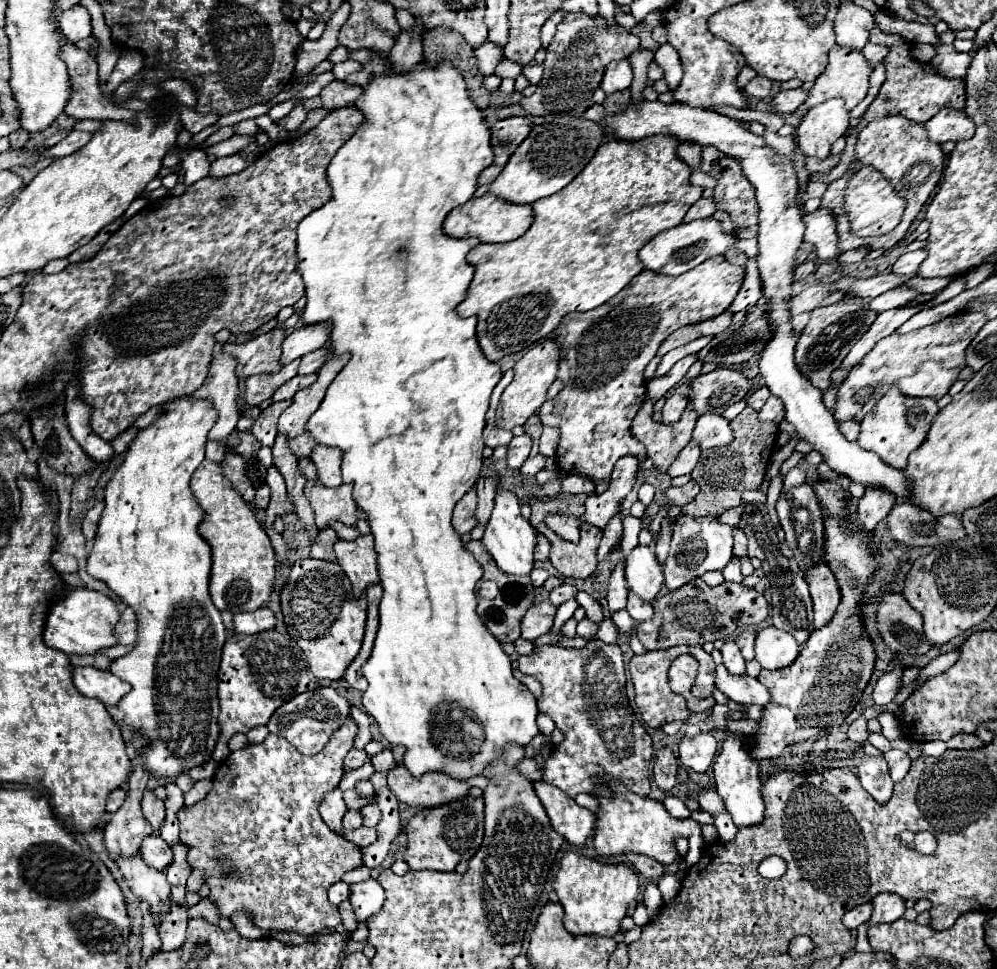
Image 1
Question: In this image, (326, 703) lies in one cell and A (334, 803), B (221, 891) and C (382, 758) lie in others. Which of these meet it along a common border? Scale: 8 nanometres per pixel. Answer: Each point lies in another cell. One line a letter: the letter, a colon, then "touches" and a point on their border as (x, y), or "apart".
A: apart
B: touches (301, 752)
C: apart

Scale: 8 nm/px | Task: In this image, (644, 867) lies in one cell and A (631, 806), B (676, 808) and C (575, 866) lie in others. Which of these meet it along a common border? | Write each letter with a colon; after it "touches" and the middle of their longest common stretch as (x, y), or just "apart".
A: touches (646, 857)
B: apart
C: touches (633, 869)

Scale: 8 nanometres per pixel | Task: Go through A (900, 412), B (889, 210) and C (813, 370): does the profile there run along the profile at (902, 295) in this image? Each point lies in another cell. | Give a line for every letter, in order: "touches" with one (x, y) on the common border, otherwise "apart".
A: apart
B: apart
C: touches (871, 308)

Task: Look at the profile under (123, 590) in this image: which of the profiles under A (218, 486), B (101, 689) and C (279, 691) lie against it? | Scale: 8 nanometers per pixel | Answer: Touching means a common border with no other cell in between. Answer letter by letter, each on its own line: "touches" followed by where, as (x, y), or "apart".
A: touches (202, 536)
B: touches (122, 680)
C: touches (217, 697)

